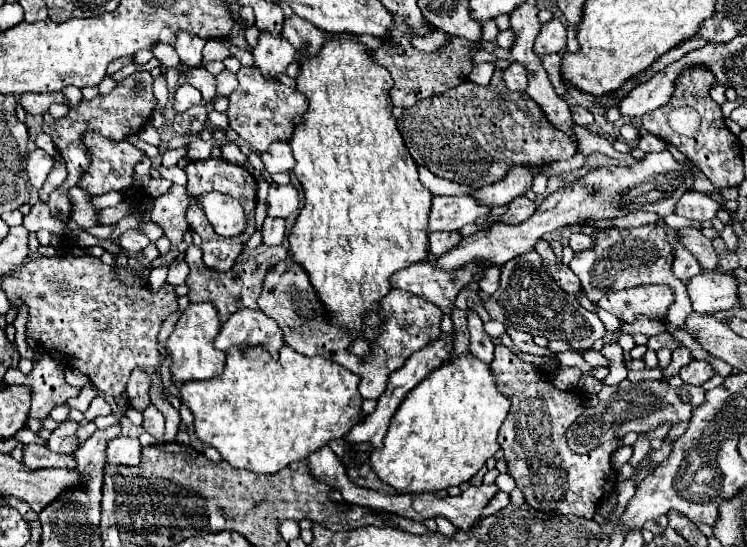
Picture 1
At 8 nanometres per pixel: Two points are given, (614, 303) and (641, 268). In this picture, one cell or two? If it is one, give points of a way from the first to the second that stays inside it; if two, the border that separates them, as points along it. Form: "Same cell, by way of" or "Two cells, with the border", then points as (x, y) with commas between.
Two cells, with the border (597, 303), (598, 300), (601, 300), (610, 292), (643, 285), (666, 285), (670, 286), (674, 291), (675, 302), (669, 307), (669, 316), (665, 319)

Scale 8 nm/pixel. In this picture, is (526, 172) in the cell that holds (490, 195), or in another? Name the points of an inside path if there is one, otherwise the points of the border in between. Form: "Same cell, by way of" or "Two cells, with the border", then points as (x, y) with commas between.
Same cell, by way of (509, 190)

